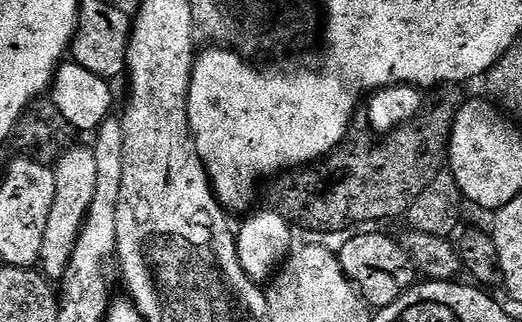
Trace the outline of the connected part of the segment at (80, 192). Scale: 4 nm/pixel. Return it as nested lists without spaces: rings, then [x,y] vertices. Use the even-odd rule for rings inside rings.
[[[78,144],[78,152],[70,148],[70,156],[61,154],[54,169],[56,172],[54,208],[50,208],[50,224],[46,224],[46,240],[42,240],[38,266],[45,278],[60,280],[63,279],[66,268],[70,268],[70,260],[78,244],[80,229],[84,226],[88,209],[94,200],[94,187],[98,184],[98,167],[92,149],[82,152],[82,144]]]

